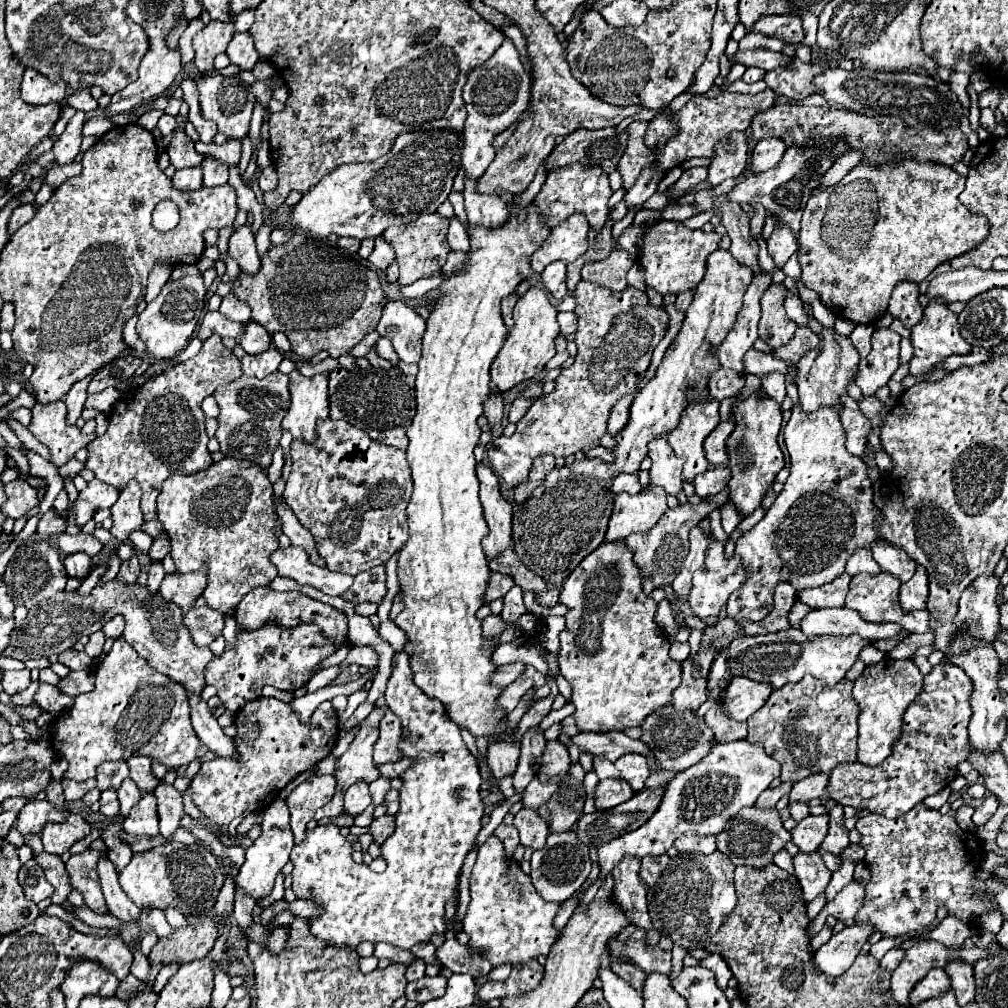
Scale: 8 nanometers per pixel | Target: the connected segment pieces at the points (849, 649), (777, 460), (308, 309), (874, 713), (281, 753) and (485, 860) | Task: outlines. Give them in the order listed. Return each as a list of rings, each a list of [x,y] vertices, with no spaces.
[[[790,628],[790,630],[774,632],[774,634],[758,634],[758,636],[736,638],[728,646],[728,660],[726,662],[728,662],[728,670],[732,676],[748,676],[752,680],[768,682],[774,690],[782,688],[784,684],[796,684],[806,674],[826,682],[828,686],[834,686],[834,684],[838,684],[838,680],[844,678],[846,670],[850,670],[850,666],[856,662],[860,648],[866,644],[870,644],[870,642],[864,642],[862,638],[858,638],[858,634],[850,634],[850,636],[806,636],[798,628]]]
[[[754,392],[746,396],[744,402],[738,406],[734,420],[736,420],[736,428],[734,434],[730,434],[730,442],[728,442],[728,450],[730,450],[728,466],[732,472],[728,488],[730,488],[730,502],[736,506],[738,514],[746,518],[756,508],[760,508],[762,498],[776,480],[776,474],[784,468],[784,458],[776,442],[782,420],[780,404],[768,396],[764,396],[764,400],[758,400],[758,394]]]
[[[294,234],[288,244],[276,248],[272,246],[268,256],[262,260],[262,268],[256,276],[240,276],[240,286],[232,292],[238,300],[246,302],[252,308],[252,322],[264,326],[270,334],[284,332],[290,342],[292,350],[308,360],[320,350],[326,350],[330,358],[340,358],[342,354],[350,354],[352,348],[372,330],[376,330],[382,308],[382,286],[380,278],[374,270],[364,266],[362,262],[354,262],[352,258],[346,260],[332,260],[330,246],[318,240],[310,240],[302,234]]]
[[[882,660],[866,666],[862,676],[854,682],[854,700],[860,708],[858,716],[858,762],[864,766],[878,766],[892,752],[894,742],[902,736],[902,718],[910,702],[922,690],[922,674],[912,660]]]
[[[256,698],[246,704],[236,714],[234,720],[238,734],[234,742],[242,758],[238,762],[230,758],[214,758],[210,762],[202,762],[202,768],[192,778],[192,798],[202,816],[222,830],[208,830],[214,836],[226,838],[230,822],[244,816],[246,812],[260,812],[270,806],[274,796],[298,774],[314,768],[320,760],[324,760],[336,744],[338,738],[338,714],[332,708],[332,702],[322,702],[314,714],[312,724],[302,724],[296,712],[282,700],[276,698]]]
[[[494,834],[488,836],[488,840],[478,848],[478,858],[470,876],[470,898],[472,900],[468,904],[468,912],[464,918],[464,932],[470,936],[470,954],[486,958],[494,968],[502,964],[522,966],[538,956],[548,956],[552,944],[558,940],[562,932],[554,926],[554,918],[562,908],[562,904],[546,902],[540,898],[540,894],[532,886],[530,876],[522,872],[520,864],[512,856],[506,856],[502,840],[496,838]]]

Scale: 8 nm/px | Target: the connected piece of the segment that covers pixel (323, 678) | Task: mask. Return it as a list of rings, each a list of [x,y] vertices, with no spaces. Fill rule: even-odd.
[[[337,665],[319,671],[306,685],[307,692],[311,693],[320,688],[331,685],[339,674],[340,670]]]

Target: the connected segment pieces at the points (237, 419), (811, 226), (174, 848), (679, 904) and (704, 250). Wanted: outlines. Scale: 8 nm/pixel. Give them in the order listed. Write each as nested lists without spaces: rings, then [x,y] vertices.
[[[272,372],[266,378],[240,376],[238,380],[218,386],[214,398],[220,406],[216,438],[220,440],[220,450],[238,460],[250,460],[260,468],[268,470],[272,464],[272,454],[280,444],[282,428],[280,422],[290,408],[290,376],[282,372]]]
[[[902,160],[898,162],[896,166],[880,166],[880,168],[874,168],[874,166],[866,166],[866,164],[858,164],[856,168],[852,168],[838,184],[814,194],[806,208],[804,208],[804,216],[802,216],[802,228],[800,228],[800,252],[798,252],[798,260],[800,260],[800,266],[802,266],[802,280],[804,284],[818,292],[822,304],[836,316],[836,318],[846,318],[846,320],[852,320],[854,324],[874,324],[888,308],[888,300],[890,300],[890,294],[894,290],[894,286],[902,280],[910,280],[910,282],[920,282],[924,280],[938,264],[942,262],[948,262],[972,248],[976,248],[978,244],[982,244],[986,240],[986,234],[988,234],[988,222],[986,218],[982,216],[974,216],[970,214],[962,202],[958,200],[960,192],[964,190],[964,178],[954,172],[952,168],[946,168],[946,166],[940,166],[940,164],[934,164],[933,162],[912,162],[912,160]]]
[[[174,840],[148,852],[134,854],[132,862],[120,872],[120,886],[136,902],[138,908],[154,906],[160,910],[176,908],[180,898],[182,914],[206,914],[214,908],[220,888],[224,886],[224,868],[216,856],[202,846],[176,844]]]
[[[720,850],[708,856],[678,854],[676,858],[670,860],[666,870],[662,872],[658,886],[648,888],[648,910],[650,910],[654,930],[662,932],[664,936],[668,936],[674,944],[682,948],[702,948],[704,944],[708,944],[714,938],[714,934],[720,930],[720,926],[724,924],[726,916],[734,910],[736,902],[738,898],[734,892],[734,864]]]
[[[660,220],[646,228],[644,244],[640,248],[640,264],[646,274],[646,286],[654,288],[660,294],[680,294],[692,290],[702,280],[702,270],[706,268],[708,254],[720,244],[718,232],[690,230],[680,222]]]

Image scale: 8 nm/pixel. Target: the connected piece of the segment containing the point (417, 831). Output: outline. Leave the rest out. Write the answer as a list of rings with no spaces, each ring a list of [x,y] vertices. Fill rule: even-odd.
[[[396,652],[392,660],[392,674],[386,686],[386,704],[388,708],[400,716],[404,732],[400,750],[404,756],[416,760],[400,778],[404,786],[400,788],[400,810],[395,815],[395,830],[384,842],[384,858],[388,868],[384,874],[376,874],[368,864],[356,864],[352,860],[352,844],[342,836],[340,828],[333,824],[319,825],[308,830],[306,840],[292,848],[290,860],[294,862],[292,870],[292,890],[296,898],[316,902],[322,912],[318,916],[308,918],[310,934],[328,942],[334,948],[356,948],[360,942],[368,940],[372,944],[386,942],[396,948],[412,948],[420,942],[430,942],[436,934],[446,934],[446,902],[452,900],[458,892],[460,868],[464,864],[466,854],[470,852],[478,832],[482,830],[480,818],[484,814],[484,802],[478,796],[478,788],[482,784],[480,770],[476,758],[470,754],[466,744],[460,738],[458,726],[446,722],[442,702],[436,698],[428,698],[412,680],[410,656],[406,652]]]

